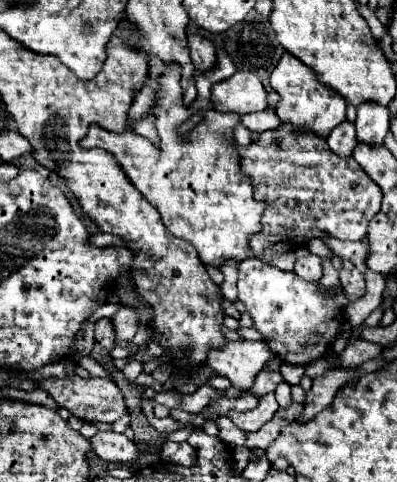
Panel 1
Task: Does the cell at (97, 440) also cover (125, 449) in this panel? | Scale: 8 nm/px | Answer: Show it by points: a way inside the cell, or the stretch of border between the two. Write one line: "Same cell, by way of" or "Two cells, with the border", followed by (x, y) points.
Same cell, by way of (104, 448), (124, 455)

